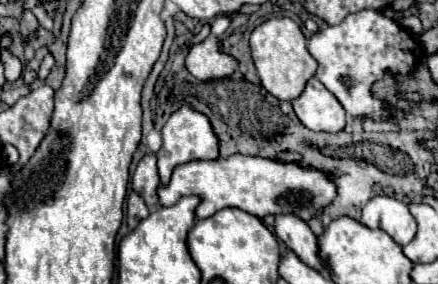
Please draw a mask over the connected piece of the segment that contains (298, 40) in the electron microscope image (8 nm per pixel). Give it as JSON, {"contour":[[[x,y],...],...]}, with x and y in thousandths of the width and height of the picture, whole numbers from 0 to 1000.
{"contour":[[[616,63],[580,99],[571,127],[571,169],[598,303],[635,352],[676,352],[676,338],[694,324],[694,296],[703,296],[703,282],[721,261],[726,225],[699,169],[699,134],[685,92],[667,63]]]}

